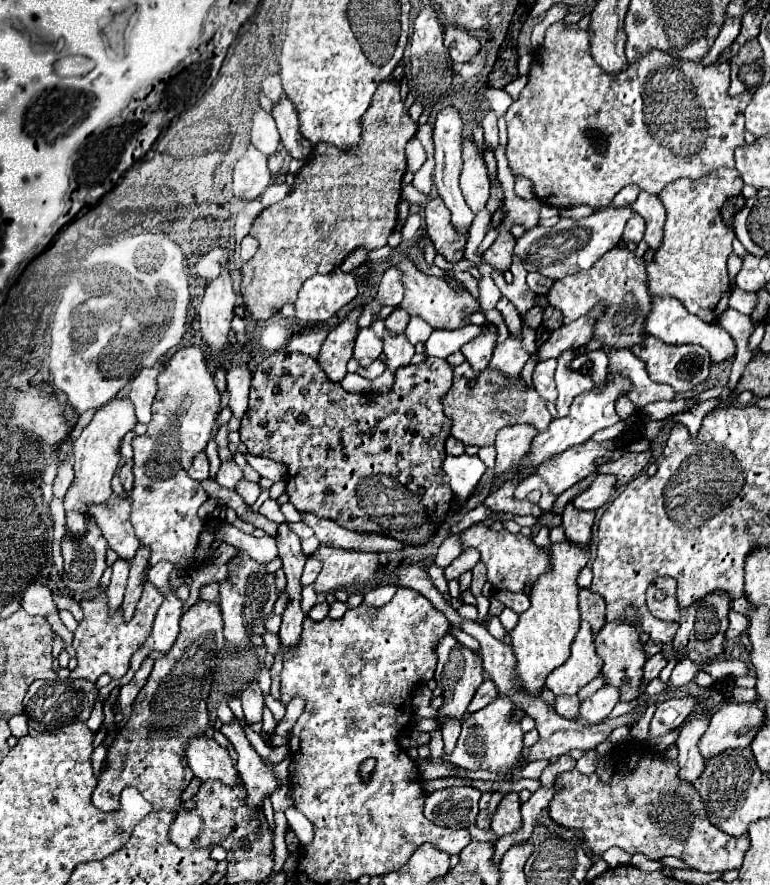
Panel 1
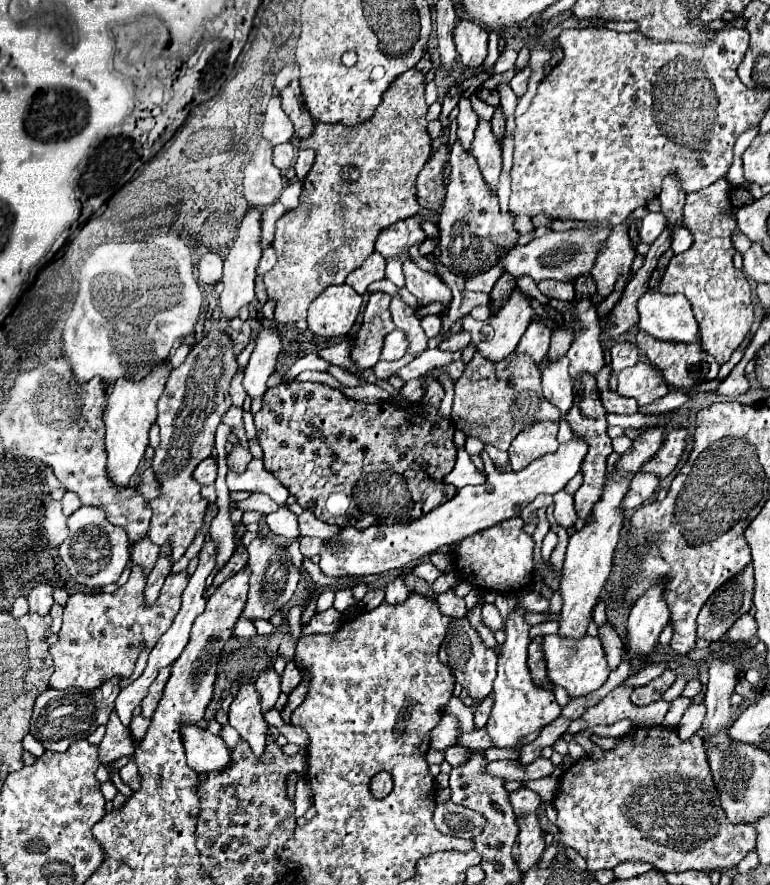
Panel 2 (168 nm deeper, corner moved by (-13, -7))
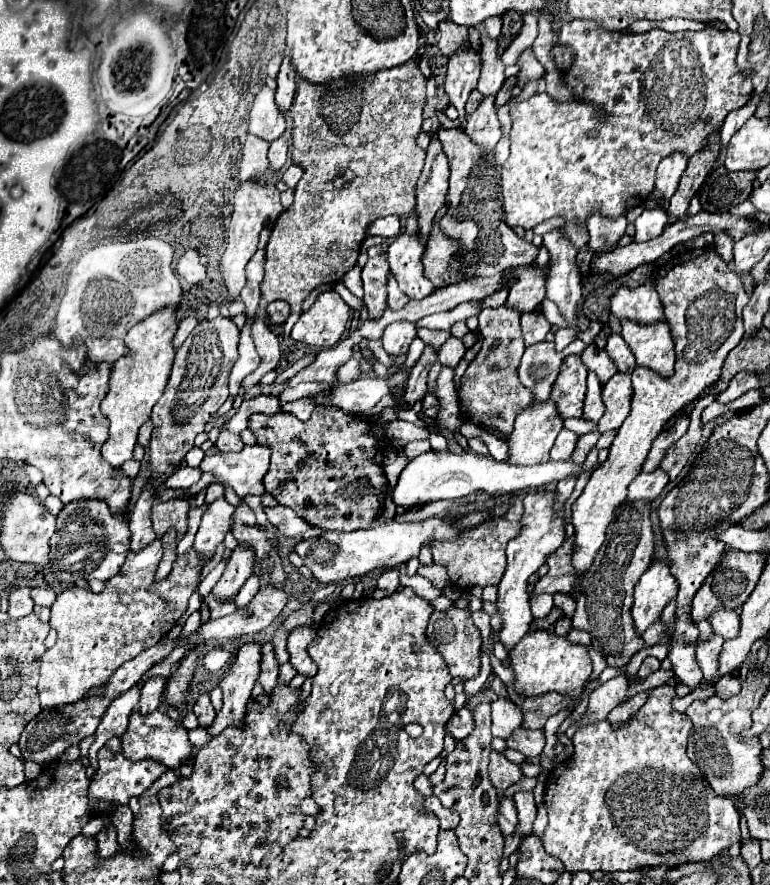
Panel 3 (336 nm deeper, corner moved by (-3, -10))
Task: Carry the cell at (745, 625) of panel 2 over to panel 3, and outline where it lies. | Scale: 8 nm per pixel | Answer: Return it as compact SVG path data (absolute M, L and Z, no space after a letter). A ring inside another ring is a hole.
M716 610L710 616L710 624L712 624L714 632L720 634L724 640L736 638L738 636L738 630L740 630L738 614L734 610Z

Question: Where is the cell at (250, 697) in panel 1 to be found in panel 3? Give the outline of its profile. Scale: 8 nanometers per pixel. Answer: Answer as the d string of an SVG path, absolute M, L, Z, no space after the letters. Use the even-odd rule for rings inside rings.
M262 650L262 664L260 664L260 676L258 682L264 688L264 694L272 694L278 680L278 662L272 654L272 650Z

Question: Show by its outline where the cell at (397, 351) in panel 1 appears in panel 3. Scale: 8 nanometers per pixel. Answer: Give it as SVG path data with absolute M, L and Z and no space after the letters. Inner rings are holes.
M390 274L388 276L388 306L392 308L392 310L400 310L400 308L404 308L404 304L408 302L408 298L398 290L398 284L396 284L396 280L394 280L394 276Z

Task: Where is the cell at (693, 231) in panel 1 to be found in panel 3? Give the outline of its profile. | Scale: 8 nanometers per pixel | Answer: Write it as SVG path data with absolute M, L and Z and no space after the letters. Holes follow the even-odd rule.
M714 248L686 250L678 256L678 260L670 260L658 268L656 292L664 304L676 344L676 374L674 378L658 378L652 370L640 366L632 372L634 400L630 414L610 446L608 460L592 472L586 488L572 504L572 566L580 576L594 564L596 552L606 540L606 528L614 520L616 508L626 500L630 482L642 472L656 436L664 430L666 422L686 406L686 402L698 398L706 386L720 378L728 352L736 348L744 336L742 308L748 304L748 294L744 292L738 274L728 268Z

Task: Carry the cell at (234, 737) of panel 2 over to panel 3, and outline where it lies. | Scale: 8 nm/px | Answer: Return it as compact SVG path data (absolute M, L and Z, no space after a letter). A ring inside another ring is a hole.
M206 728L190 730L190 732L188 732L188 736L190 736L190 742L194 742L194 746L196 746L196 748L202 748L202 746L206 746L206 744L210 742L210 734L208 734L208 730L206 730Z

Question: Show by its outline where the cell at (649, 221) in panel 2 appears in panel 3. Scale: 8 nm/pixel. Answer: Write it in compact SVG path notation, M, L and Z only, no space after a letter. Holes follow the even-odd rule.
M644 210L634 222L634 226L636 226L634 240L648 242L650 238L656 238L658 234L662 234L666 224L668 224L668 218L666 218L664 210Z

